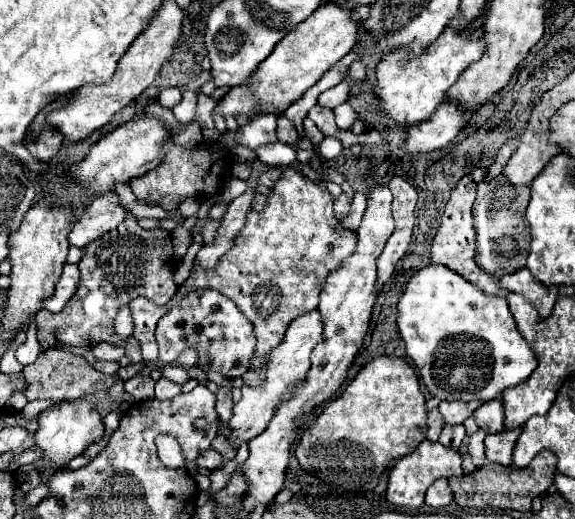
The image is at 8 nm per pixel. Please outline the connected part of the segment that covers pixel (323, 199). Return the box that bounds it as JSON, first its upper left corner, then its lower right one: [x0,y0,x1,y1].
[130,167,357,371]

